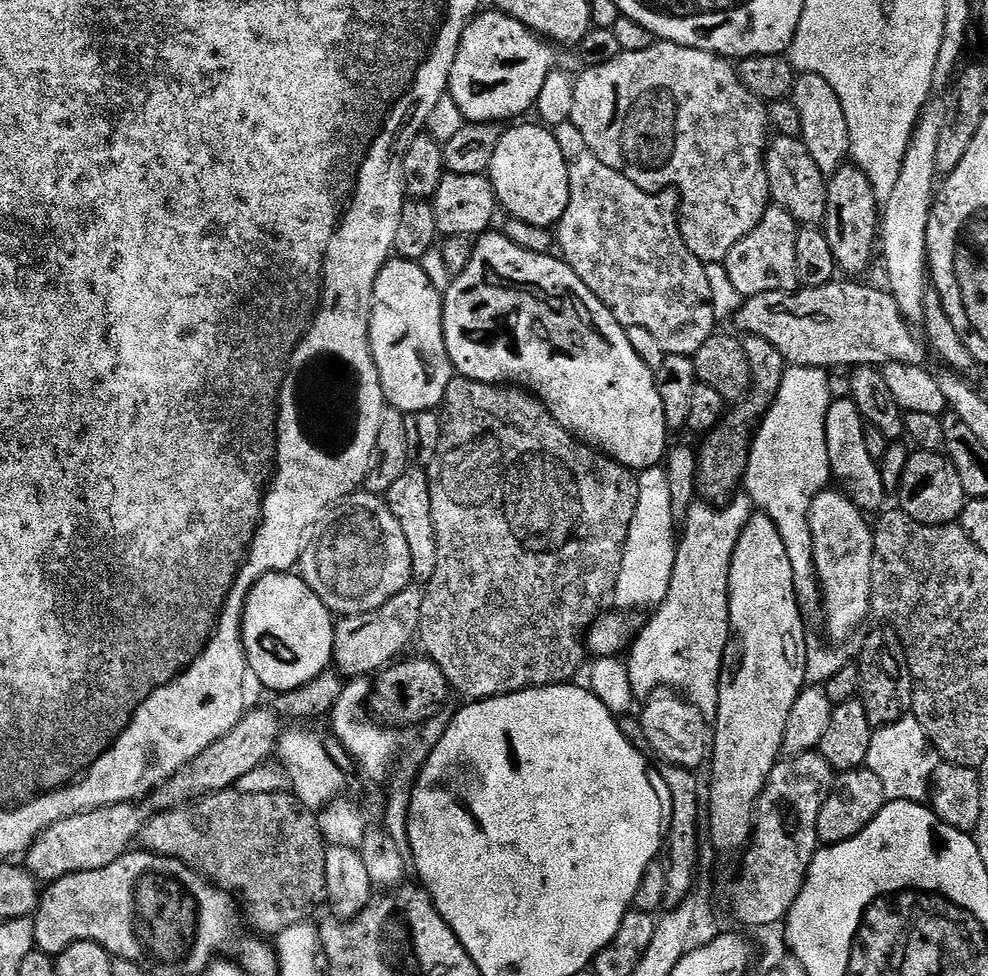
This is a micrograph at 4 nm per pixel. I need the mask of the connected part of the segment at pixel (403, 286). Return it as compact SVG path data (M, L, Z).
M389 259L378 274L368 337L384 398L391 407L407 414L430 412L443 405L448 384L454 378L444 337L444 301L417 261Z

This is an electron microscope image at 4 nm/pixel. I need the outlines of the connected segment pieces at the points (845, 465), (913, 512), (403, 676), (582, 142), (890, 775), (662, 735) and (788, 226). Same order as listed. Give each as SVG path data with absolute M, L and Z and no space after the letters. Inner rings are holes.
M850 398L833 399L828 405L826 414L826 446L832 467L832 475L838 481L842 480L843 487L850 493L854 503L865 513L879 513L885 507L886 491L883 486L882 474L877 457L868 453L868 436L864 433L866 421L858 410L858 406Z
M916 450L911 453L901 476L899 511L923 524L955 523L967 504L962 478L951 459L941 452Z
M427 658L408 659L393 662L383 669L375 677L376 684L374 680L368 697L371 715L379 723L396 730L401 730L400 728L406 724L427 725L445 711L444 703L447 702L448 696L450 697L450 685L446 674L442 674L442 670L434 661Z
M571 122L567 124L555 125L556 141L558 147L562 149L562 158L566 158L566 166L568 167L568 177L570 178L570 202L566 206L566 214L562 214L558 225L558 252L565 264L570 265L574 270L574 274L578 274L578 278L582 278L582 282L586 282L586 286L592 293L614 314L614 318L618 323L624 325L625 328L633 328L634 326L642 326L646 330L650 330L650 334L654 334L656 340L655 347L661 349L661 353L670 356L691 356L695 357L698 350L702 350L702 346L706 346L706 342L717 331L716 323L718 317L714 306L712 305L712 291L710 290L710 278L706 278L705 261L699 260L697 256L691 252L684 241L681 221L678 219L678 196L672 190L656 190L652 191L646 188L639 188L636 181L626 178L618 170L614 170L610 164L602 162L602 158L598 158L598 154L594 154L594 150L590 150L588 140L582 138L582 130L578 130L578 126L574 126Z
M903 716L885 728L872 733L867 767L882 781L882 790L889 801L905 800L924 804L932 791L932 776L942 763L938 750L930 742L926 730L916 721L915 716Z
M660 694L645 704L648 705L640 716L640 728L649 746L661 756L661 761L689 770L700 770L703 764L705 767L709 763L714 735L709 717L703 716L687 698L676 694Z
M768 206L764 209L764 217L756 222L754 230L746 234L730 250L723 265L728 272L730 282L734 282L734 290L738 290L741 298L766 294L767 292L783 292L797 287L798 274L798 222L785 208Z

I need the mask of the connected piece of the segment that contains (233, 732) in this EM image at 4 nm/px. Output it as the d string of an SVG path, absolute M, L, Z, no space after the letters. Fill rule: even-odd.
M271 707L245 711L239 724L235 724L226 735L218 738L198 758L194 758L184 769L165 780L146 802L111 804L105 808L95 808L77 816L54 822L29 846L23 857L23 867L40 882L61 880L70 874L102 870L110 866L137 843L140 831L148 823L153 813L179 808L202 796L213 792L224 792L237 787L255 768L260 768L268 759L273 759L282 735L281 717Z

